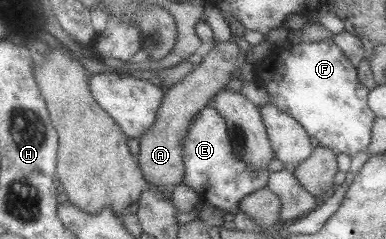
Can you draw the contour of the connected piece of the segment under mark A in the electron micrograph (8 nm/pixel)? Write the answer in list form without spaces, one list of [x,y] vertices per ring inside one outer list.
[[[218,43],[185,79],[173,84],[171,89],[164,93],[155,123],[141,135],[137,155],[139,167],[149,184],[177,186],[184,181],[183,139],[187,137],[187,127],[191,125],[195,115],[199,115],[199,111],[203,111],[203,108],[212,102],[213,97],[227,87],[229,81],[233,79],[231,73],[237,71],[237,67],[242,63],[241,55],[242,51],[236,43]]]

